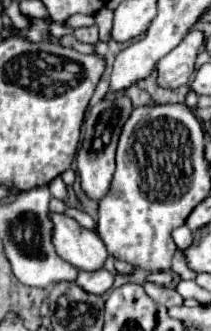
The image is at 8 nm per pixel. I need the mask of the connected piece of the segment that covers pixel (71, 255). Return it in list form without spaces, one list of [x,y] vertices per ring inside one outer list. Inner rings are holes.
[[[49,213],[53,223],[53,245],[61,259],[83,269],[97,271],[107,259],[107,249],[99,235],[79,225],[65,213]]]

